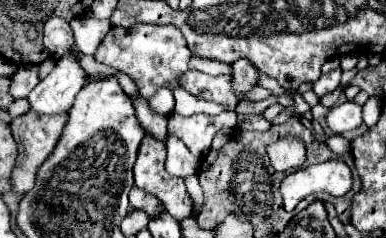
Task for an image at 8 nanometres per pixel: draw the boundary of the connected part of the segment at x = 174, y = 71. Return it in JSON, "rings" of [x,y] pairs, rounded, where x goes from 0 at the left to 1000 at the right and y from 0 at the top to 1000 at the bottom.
{"rings":[[[352,101],[342,118],[290,109],[244,227],[249,261],[280,269],[280,277],[332,311],[352,345],[352,361],[373,412],[394,412],[415,370],[451,378],[461,361],[461,336],[492,294],[487,286],[492,235],[497,235],[497,218],[482,193],[472,134],[446,101],[430,101],[430,109]]]}

